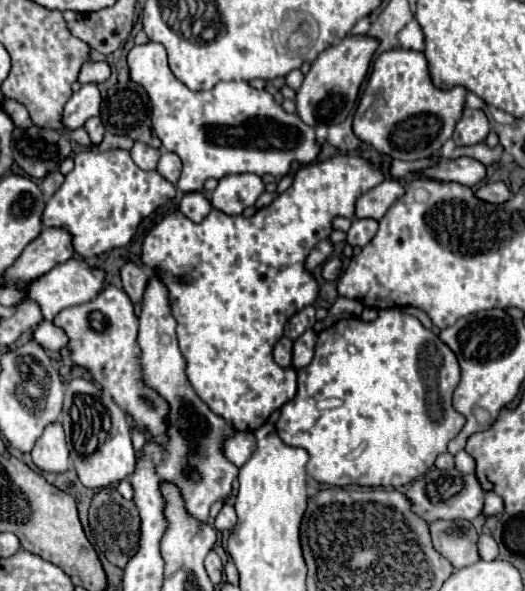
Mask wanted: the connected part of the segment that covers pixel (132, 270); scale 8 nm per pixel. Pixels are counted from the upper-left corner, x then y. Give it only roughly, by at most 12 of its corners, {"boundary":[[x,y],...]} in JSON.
{"boundary":[[132,261],[120,269],[128,297],[142,301],[148,271]]}

